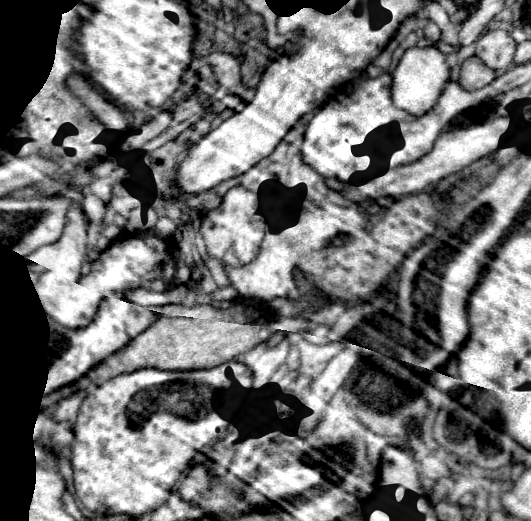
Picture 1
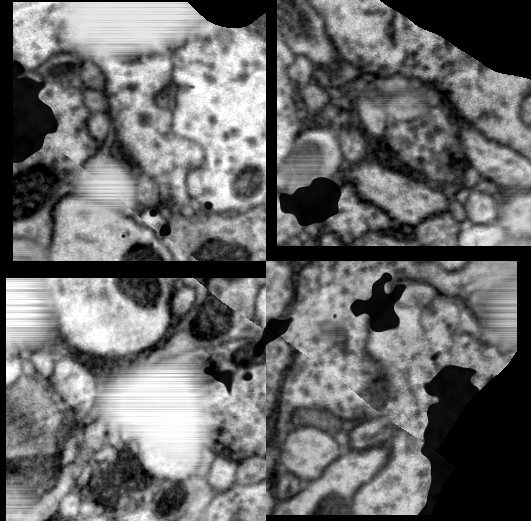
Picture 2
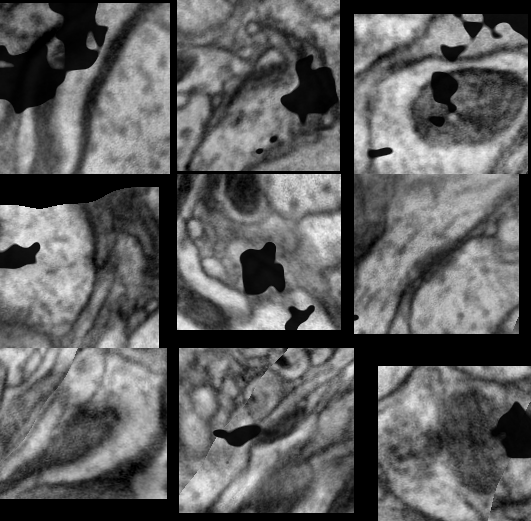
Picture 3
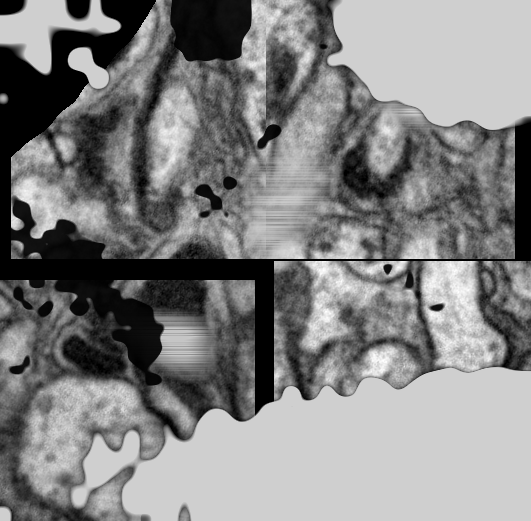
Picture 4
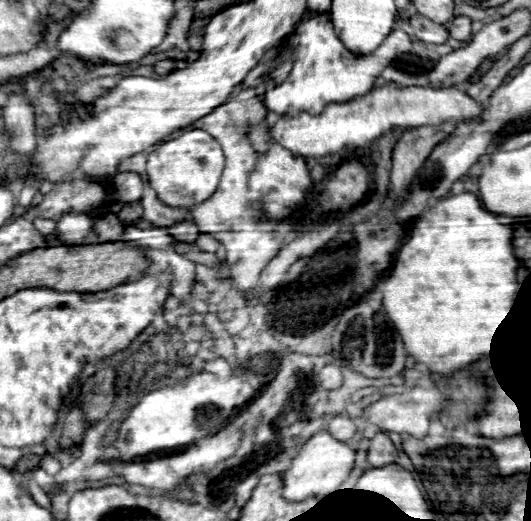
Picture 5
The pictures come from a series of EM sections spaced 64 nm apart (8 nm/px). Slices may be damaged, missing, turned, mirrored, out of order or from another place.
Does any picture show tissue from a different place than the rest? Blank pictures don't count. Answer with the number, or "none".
2

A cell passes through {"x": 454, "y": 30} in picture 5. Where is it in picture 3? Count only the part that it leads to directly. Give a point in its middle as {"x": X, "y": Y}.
{"x": 321, "y": 355}

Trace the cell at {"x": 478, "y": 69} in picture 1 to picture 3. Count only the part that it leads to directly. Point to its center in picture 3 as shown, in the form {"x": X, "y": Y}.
{"x": 264, "y": 391}

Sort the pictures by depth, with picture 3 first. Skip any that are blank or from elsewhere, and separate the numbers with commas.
3, 1, 4, 5

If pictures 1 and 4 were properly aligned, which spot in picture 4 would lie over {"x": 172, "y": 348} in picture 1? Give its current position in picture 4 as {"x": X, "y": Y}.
{"x": 316, "y": 117}

